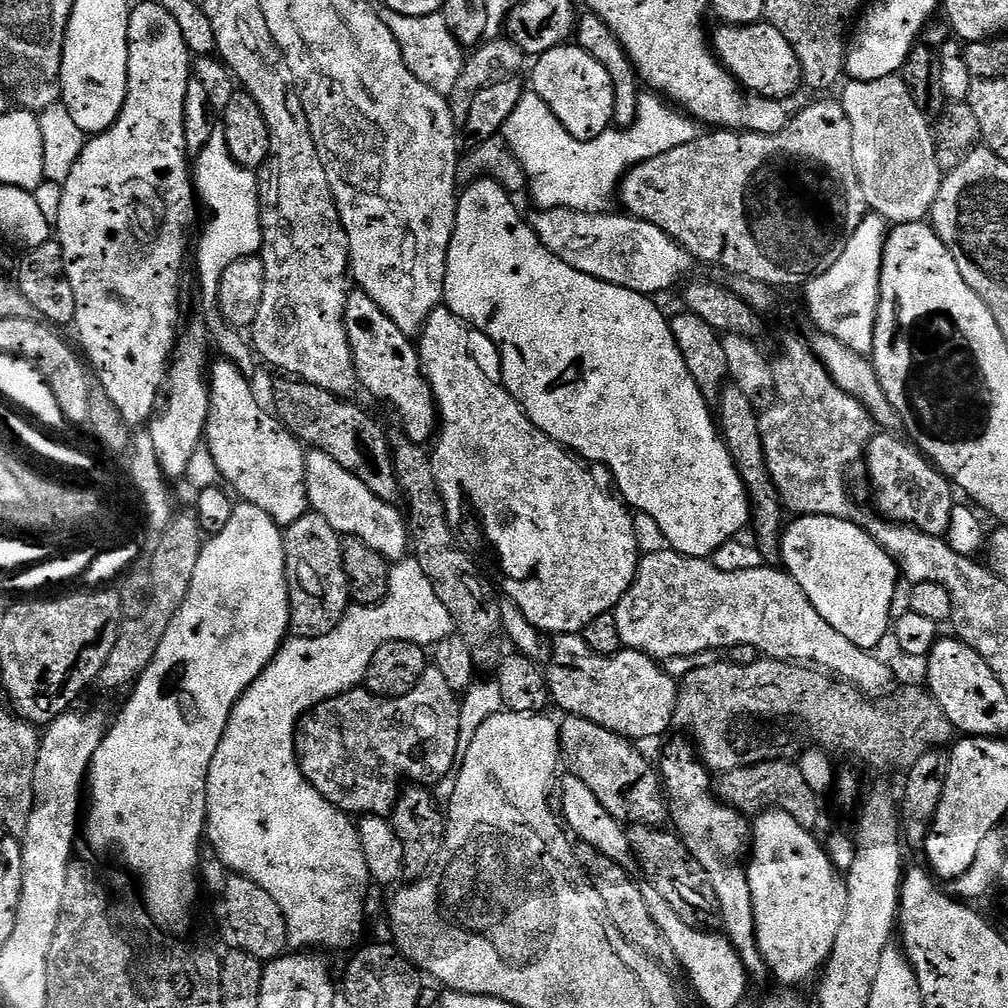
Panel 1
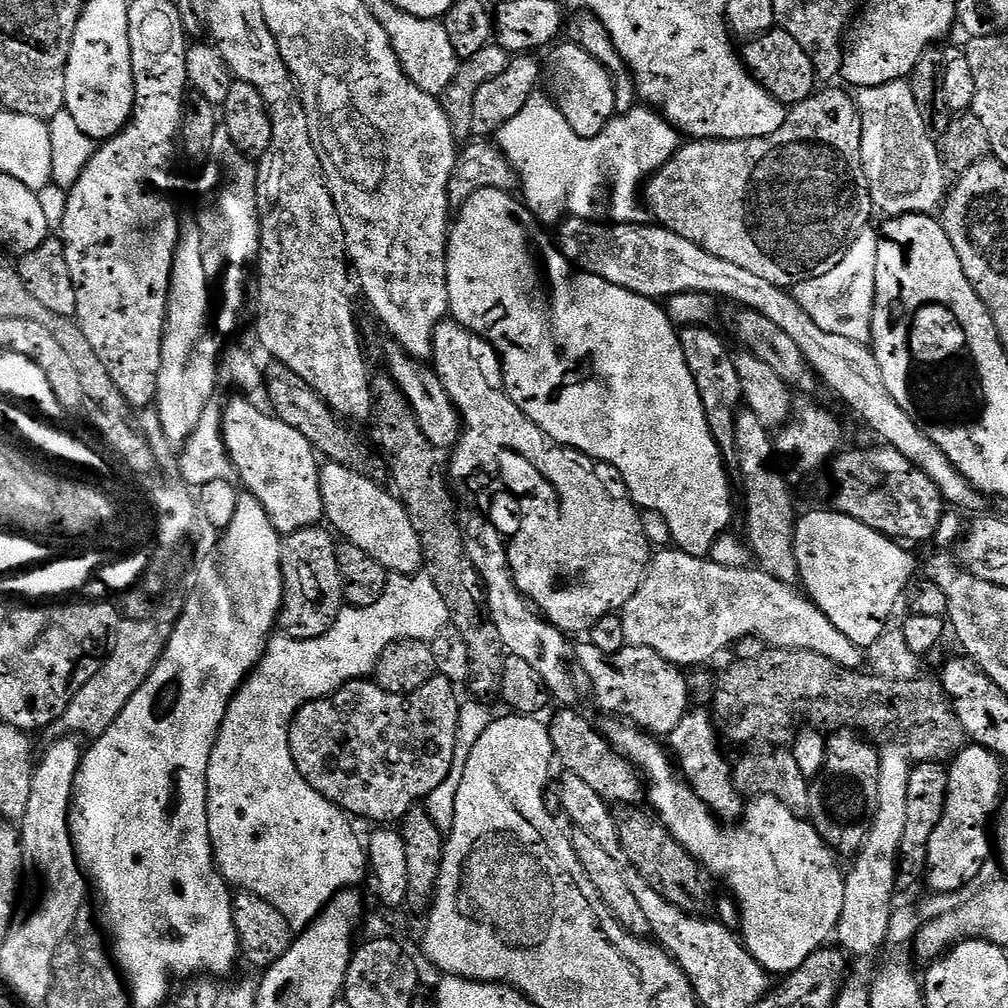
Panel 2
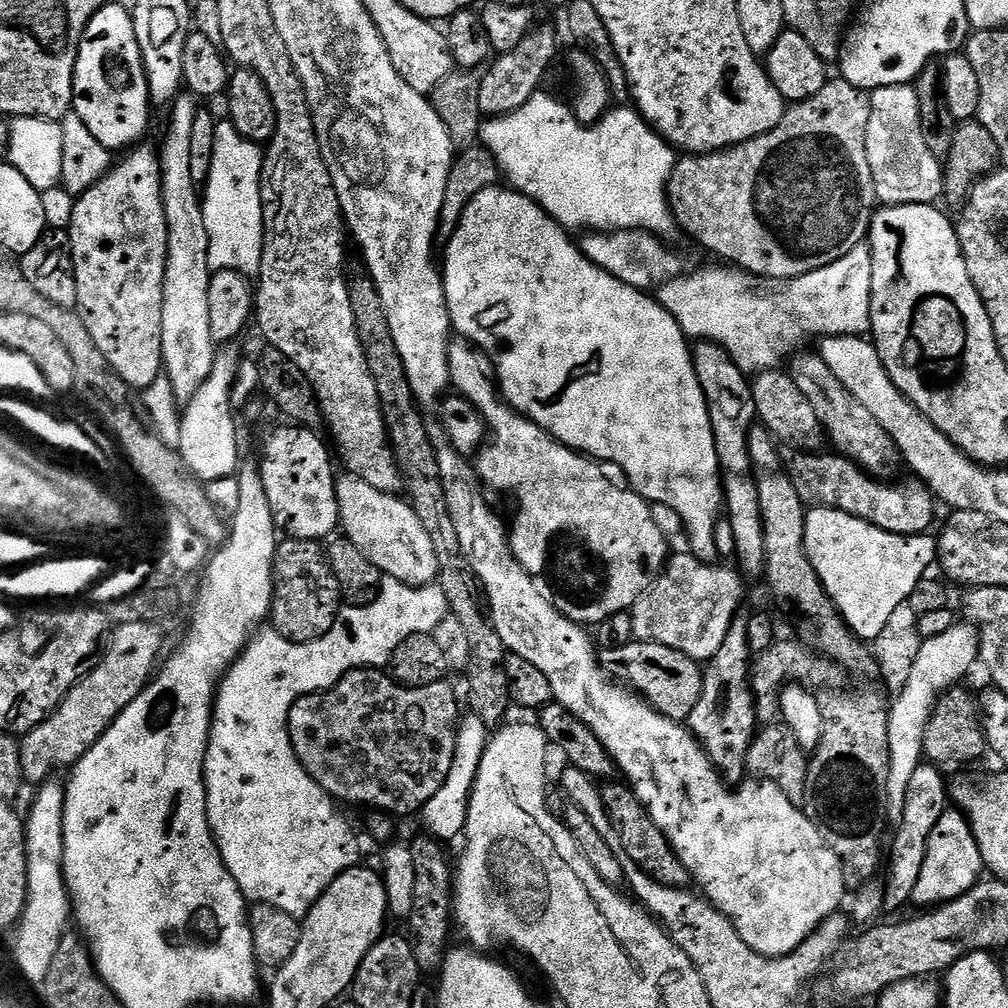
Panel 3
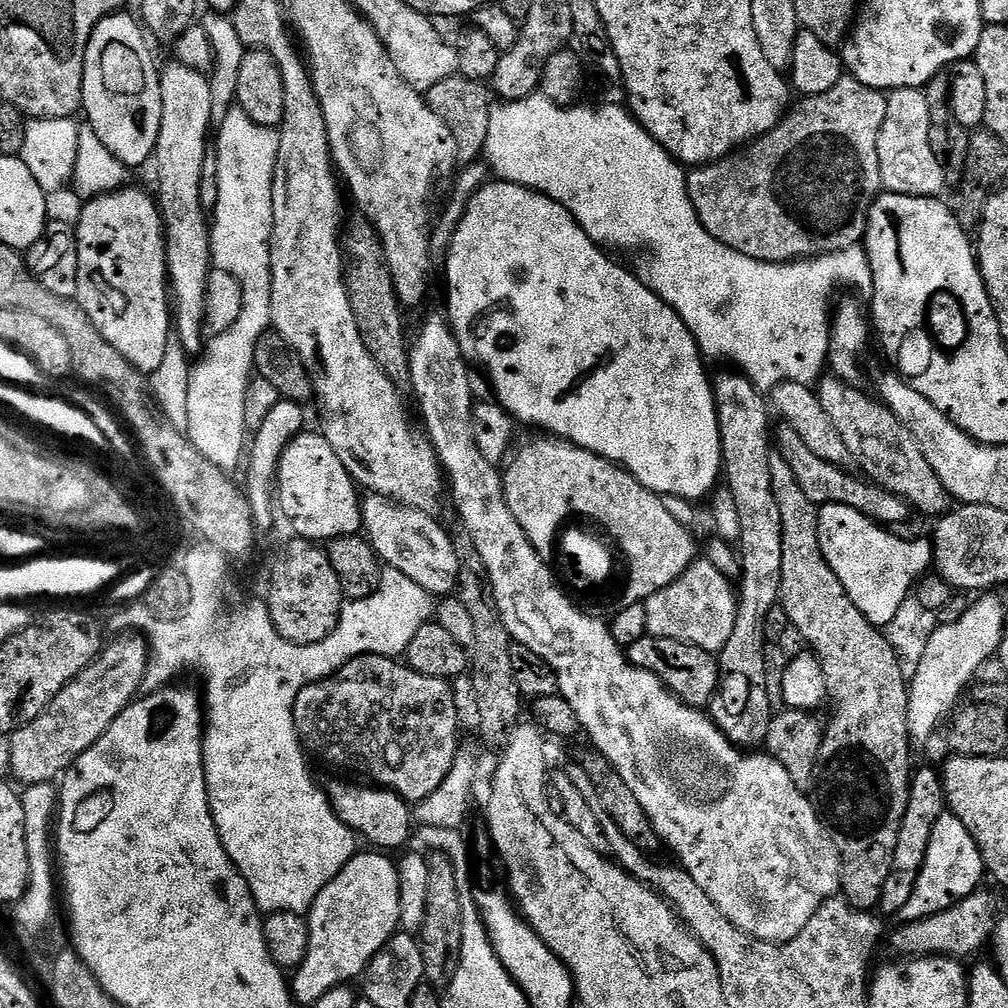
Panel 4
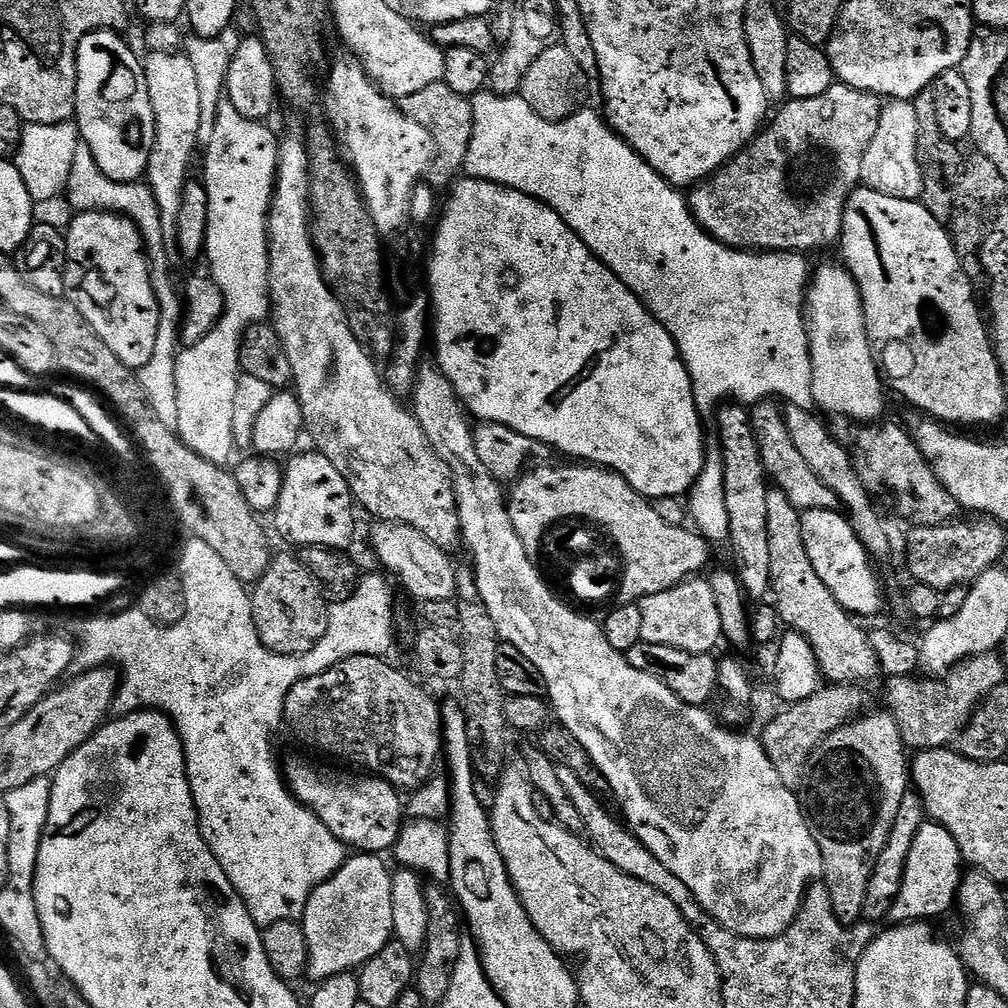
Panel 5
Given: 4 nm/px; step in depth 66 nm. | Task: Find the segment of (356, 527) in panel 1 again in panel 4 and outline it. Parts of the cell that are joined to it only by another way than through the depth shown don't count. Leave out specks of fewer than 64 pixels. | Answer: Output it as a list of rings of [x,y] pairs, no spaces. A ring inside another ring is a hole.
[[[368,494],[362,500],[362,532],[369,544],[376,551],[376,555],[387,567],[398,570],[410,578],[422,590],[426,590],[433,597],[444,598],[456,584],[460,572],[460,560],[456,557],[456,548],[451,540],[436,526],[435,522],[427,516],[427,511],[419,508],[410,508],[399,502],[393,502],[379,494]]]

